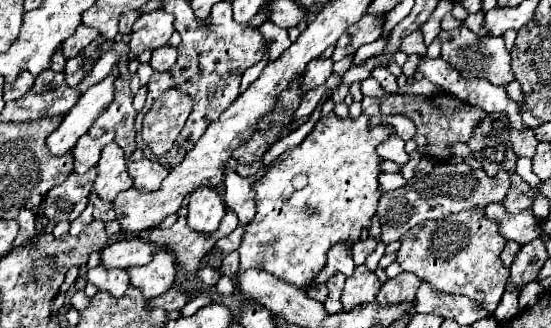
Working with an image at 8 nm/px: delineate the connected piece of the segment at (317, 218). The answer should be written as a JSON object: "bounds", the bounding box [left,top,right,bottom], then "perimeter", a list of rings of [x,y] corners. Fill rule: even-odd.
{"bounds":[237,112,393,288],"perimeter":[[[331,112],[315,124],[311,134],[297,148],[283,152],[277,164],[267,172],[267,176],[253,184],[257,212],[255,218],[245,226],[241,246],[237,248],[241,256],[237,276],[239,272],[245,272],[249,268],[263,266],[265,272],[281,276],[281,280],[289,280],[289,284],[301,284],[301,288],[307,288],[325,266],[325,254],[333,244],[345,242],[347,246],[353,246],[355,242],[359,242],[361,230],[369,228],[371,216],[375,214],[375,206],[381,196],[377,184],[381,158],[375,154],[375,146],[393,132],[393,128],[385,124],[367,130],[367,124],[367,116],[359,116],[353,122],[349,118],[339,120]]]}

